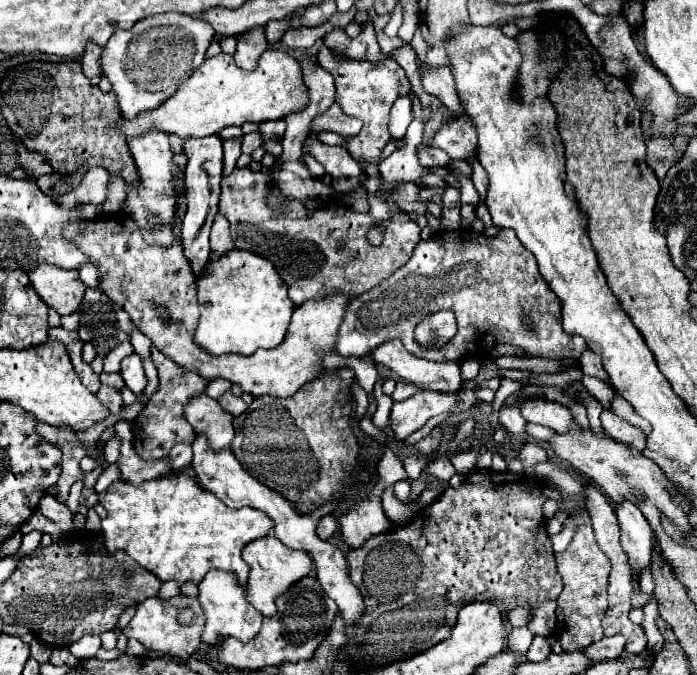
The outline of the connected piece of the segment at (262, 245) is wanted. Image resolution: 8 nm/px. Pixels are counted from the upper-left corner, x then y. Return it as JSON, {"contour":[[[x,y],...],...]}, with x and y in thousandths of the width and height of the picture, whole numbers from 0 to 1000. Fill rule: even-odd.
{"contour":[[[336,249],[330,261],[319,264],[316,314],[330,329],[336,364],[387,385],[413,421],[416,444],[425,453],[439,444],[468,441],[482,430],[494,433],[496,441],[534,430],[582,391],[603,359],[603,335],[582,314],[548,329],[551,356],[545,364],[534,364],[525,356],[528,341],[539,329],[531,317],[505,314],[488,299],[476,299],[453,314],[442,314],[430,299],[413,299],[410,314],[396,317],[382,302],[385,281],[385,258]]]}

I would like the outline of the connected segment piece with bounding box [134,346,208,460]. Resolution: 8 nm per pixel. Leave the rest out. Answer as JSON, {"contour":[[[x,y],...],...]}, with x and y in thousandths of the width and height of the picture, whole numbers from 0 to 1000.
{"contour":[[[218,513],[217,532],[224,539],[227,557],[230,557],[230,575],[215,590],[215,596],[207,601],[207,607],[198,613],[198,619],[192,622],[192,664],[198,676],[204,676],[207,681],[235,679],[244,670],[244,664],[255,655],[264,655],[264,658],[278,655],[281,640],[273,634],[273,628],[264,619],[264,599],[275,587],[290,584],[298,572],[298,566],[287,560],[284,551],[267,548],[244,536],[244,530],[238,530],[222,513]]]}

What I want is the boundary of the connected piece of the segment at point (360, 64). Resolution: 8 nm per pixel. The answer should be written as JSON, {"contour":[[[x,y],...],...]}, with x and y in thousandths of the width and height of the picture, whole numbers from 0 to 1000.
{"contour":[[[462,71],[456,77],[456,92],[462,101],[468,101],[479,113],[482,142],[485,142],[482,151],[488,154],[491,166],[519,181],[519,193],[511,201],[496,204],[496,222],[511,237],[545,243],[545,228],[551,216],[560,210],[560,196],[557,196],[560,160],[574,142],[582,142],[588,136],[588,121],[582,116],[582,107],[562,86],[554,86],[551,92],[485,89],[471,77],[471,71]]]}

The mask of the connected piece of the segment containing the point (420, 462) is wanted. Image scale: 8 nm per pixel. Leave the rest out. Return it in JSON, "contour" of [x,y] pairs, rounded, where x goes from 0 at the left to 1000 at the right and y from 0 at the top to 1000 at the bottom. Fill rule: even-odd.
{"contour":[[[597,673],[582,676],[582,679],[577,681],[577,687],[580,687],[580,693],[582,693],[582,699],[585,699],[585,708],[588,708],[588,711],[597,711],[597,705],[608,696],[608,690],[611,690],[614,684],[617,684],[617,679],[597,676]]]}

